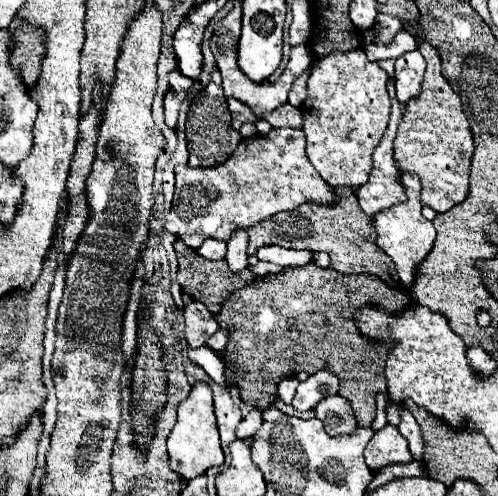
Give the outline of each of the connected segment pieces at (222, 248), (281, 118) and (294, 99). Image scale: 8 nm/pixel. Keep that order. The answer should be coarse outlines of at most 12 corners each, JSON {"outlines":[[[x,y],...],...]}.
{"outlines":[[[204,240],[198,252],[206,260],[222,260],[226,242]],[[284,104],[262,117],[273,128],[300,128],[300,110]],[[310,70],[296,78],[288,102],[298,106],[306,94]]]}

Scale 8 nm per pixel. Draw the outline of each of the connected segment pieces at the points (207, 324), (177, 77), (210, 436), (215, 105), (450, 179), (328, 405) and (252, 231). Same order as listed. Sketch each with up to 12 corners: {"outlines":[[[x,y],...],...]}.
{"outlines":[[[202,302],[184,306],[186,342],[200,348],[218,330]],[[180,70],[168,74],[170,88],[186,92],[192,86],[192,78],[180,74]],[[192,386],[168,436],[170,468],[192,480],[224,464],[212,390]],[[222,88],[194,96],[186,138],[190,166],[224,162],[242,140]],[[428,42],[420,98],[394,140],[422,202],[448,212],[468,196],[474,140]],[[342,396],[324,398],[316,418],[330,436],[352,434],[358,424]],[[352,188],[248,228],[262,246],[326,252],[340,274],[404,290]]]}

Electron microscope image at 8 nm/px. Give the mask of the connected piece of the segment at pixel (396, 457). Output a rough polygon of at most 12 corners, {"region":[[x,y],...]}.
{"region":[[392,424],[364,450],[372,472],[412,462],[406,438]]}

